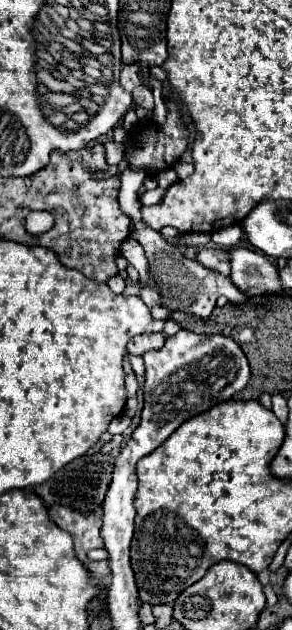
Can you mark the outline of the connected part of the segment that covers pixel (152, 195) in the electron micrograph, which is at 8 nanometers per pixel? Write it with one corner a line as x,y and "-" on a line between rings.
157,187
153,190
147,190
141,197
140,202
144,206
151,206
160,203
165,195
162,188

